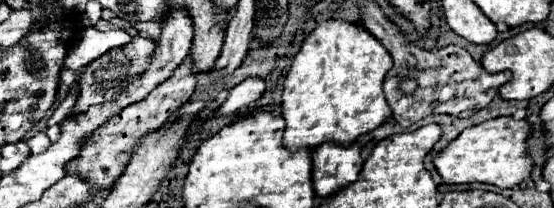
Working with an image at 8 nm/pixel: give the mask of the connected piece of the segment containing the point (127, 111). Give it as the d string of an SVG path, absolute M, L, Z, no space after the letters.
M188 56L168 80L158 84L158 88L154 88L154 92L146 96L146 100L140 100L138 104L130 104L130 108L124 108L118 116L114 116L114 120L110 120L110 124L102 124L102 128L98 128L98 132L94 132L94 136L86 140L86 148L82 148L78 160L70 160L70 164L66 164L66 174L78 172L78 176L86 176L86 180L90 180L90 184L94 186L102 190L110 188L114 180L122 174L130 150L138 144L142 134L160 128L172 116L174 110L186 104L194 88L196 88L196 78L192 72L192 60Z

